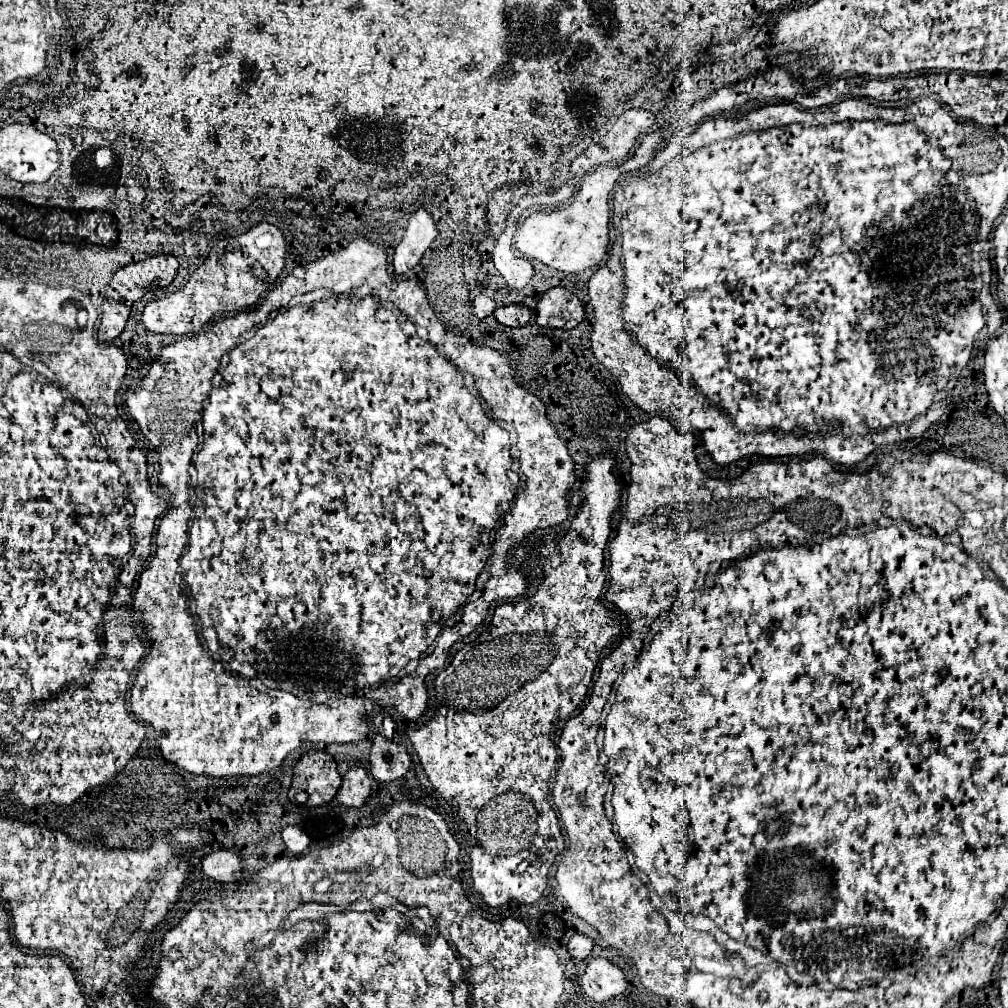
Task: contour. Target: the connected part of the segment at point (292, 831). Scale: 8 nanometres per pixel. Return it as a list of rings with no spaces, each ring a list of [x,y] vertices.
[[[286,826],[282,830],[282,840],[286,844],[286,850],[290,850],[292,854],[302,854],[310,842],[306,832],[302,832],[298,826]]]

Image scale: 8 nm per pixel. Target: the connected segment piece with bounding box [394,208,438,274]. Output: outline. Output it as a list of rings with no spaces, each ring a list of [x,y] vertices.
[[[424,208],[416,210],[408,220],[408,228],[402,242],[394,250],[394,272],[404,274],[406,270],[414,268],[436,238],[436,234],[438,230],[432,216]]]

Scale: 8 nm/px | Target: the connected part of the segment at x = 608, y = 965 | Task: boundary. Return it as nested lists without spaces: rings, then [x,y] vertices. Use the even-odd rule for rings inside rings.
[[[592,958],[584,976],[580,978],[580,990],[584,998],[598,998],[600,1002],[620,996],[626,986],[624,972],[606,958]]]

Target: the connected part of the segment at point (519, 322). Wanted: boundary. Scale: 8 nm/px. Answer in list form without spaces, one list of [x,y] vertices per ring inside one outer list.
[[[510,304],[510,306],[502,306],[494,310],[494,316],[500,324],[504,326],[524,326],[528,324],[528,320],[532,318],[532,312],[526,306],[520,304]]]

